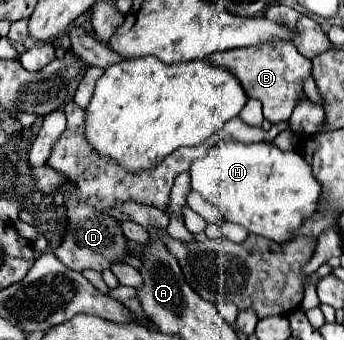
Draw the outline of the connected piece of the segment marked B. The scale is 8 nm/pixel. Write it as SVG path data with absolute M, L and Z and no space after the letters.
M283 42L277 46L265 44L259 48L235 48L227 52L215 52L207 60L215 66L227 68L227 72L231 72L239 80L249 98L261 100L263 116L271 124L289 120L297 104L299 92L303 90L303 80L311 76L311 60L301 56L291 42Z

